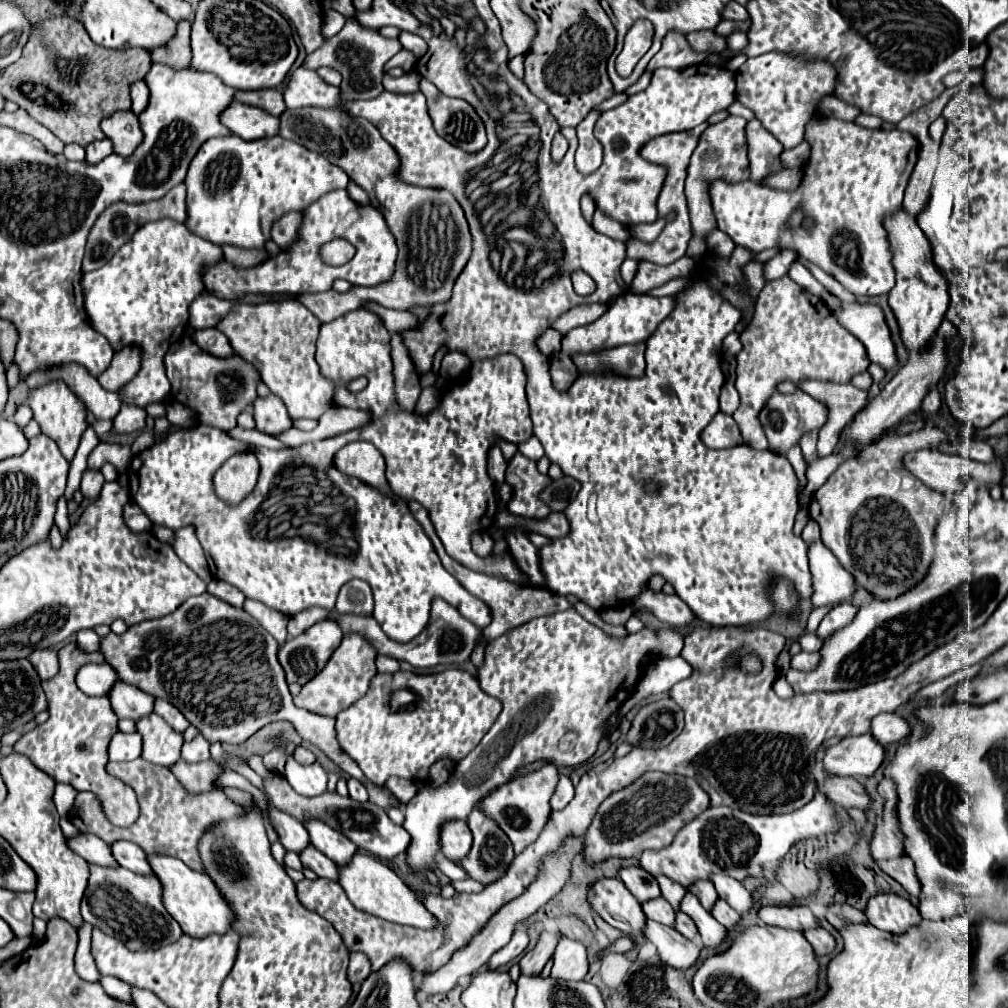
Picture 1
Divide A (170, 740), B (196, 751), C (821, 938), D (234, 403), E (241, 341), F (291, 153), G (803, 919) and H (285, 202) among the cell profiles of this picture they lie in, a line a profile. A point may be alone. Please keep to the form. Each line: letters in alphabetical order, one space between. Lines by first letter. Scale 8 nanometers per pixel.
A
B
C
D
E
F H
G

